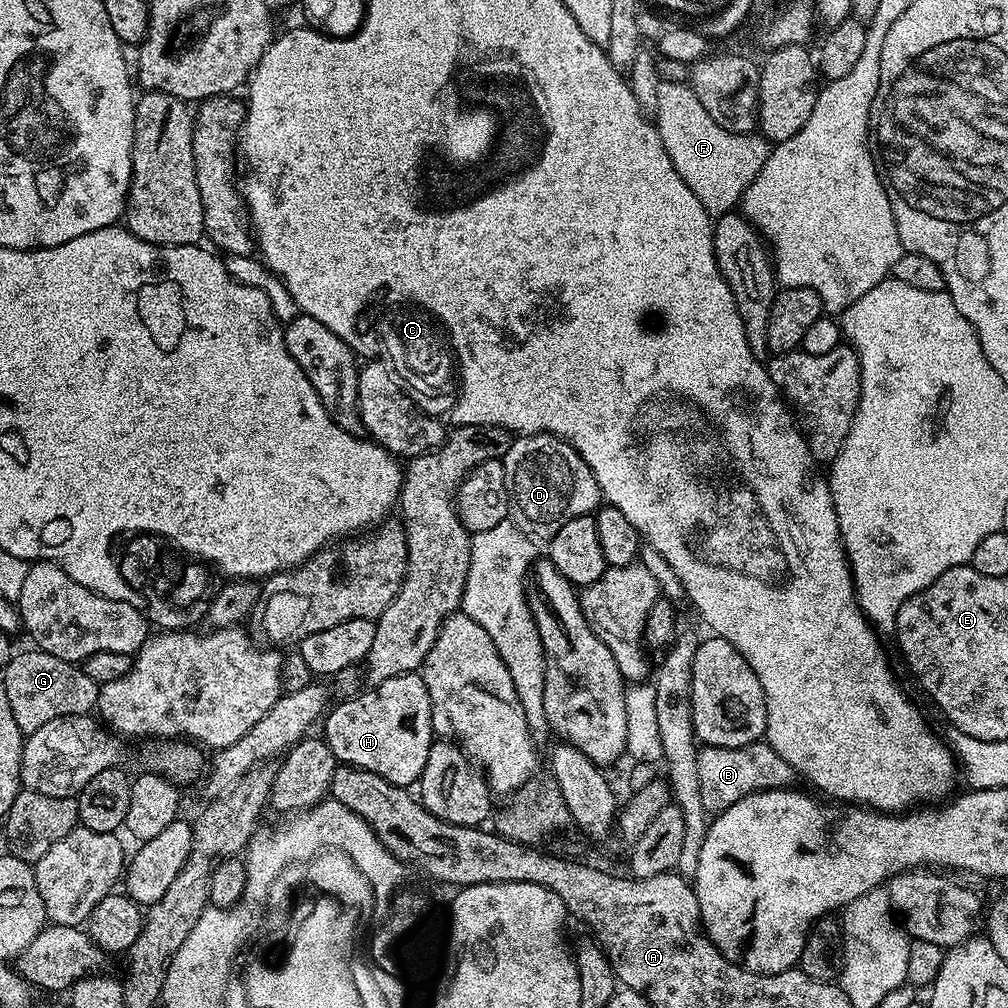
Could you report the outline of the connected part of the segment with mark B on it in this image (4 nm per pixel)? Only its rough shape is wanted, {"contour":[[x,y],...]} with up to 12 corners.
{"contour":[[763,739],[699,749],[701,802],[725,812],[798,773]]}

